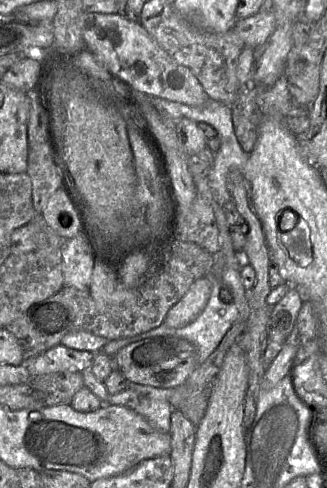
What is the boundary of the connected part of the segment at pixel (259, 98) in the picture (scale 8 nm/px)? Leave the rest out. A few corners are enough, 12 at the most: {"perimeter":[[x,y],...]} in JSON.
{"perimeter":[[285,75],[267,89],[243,83],[231,105],[236,137],[248,154],[266,121],[297,138],[309,107],[295,103]]}

